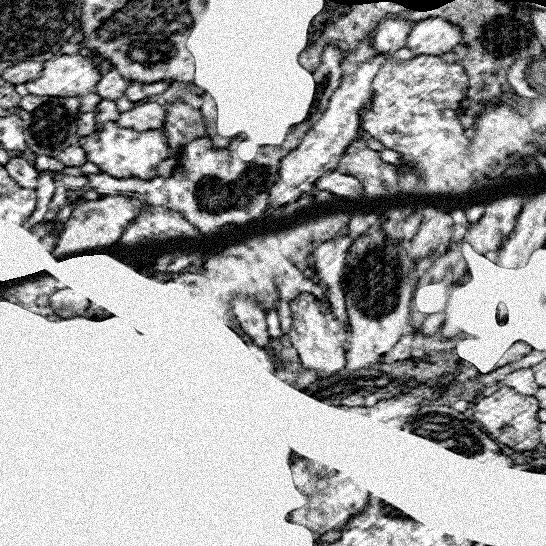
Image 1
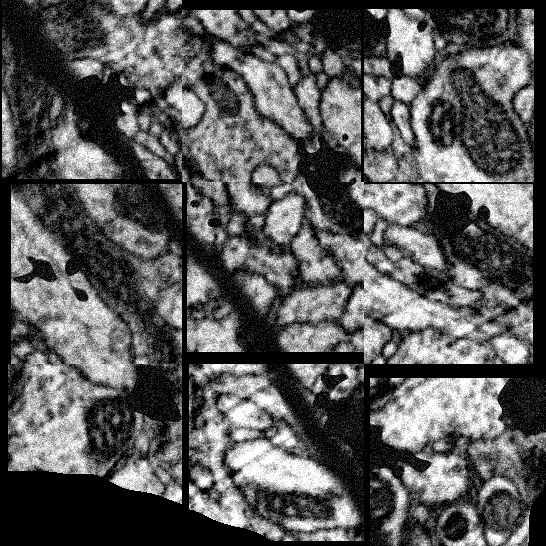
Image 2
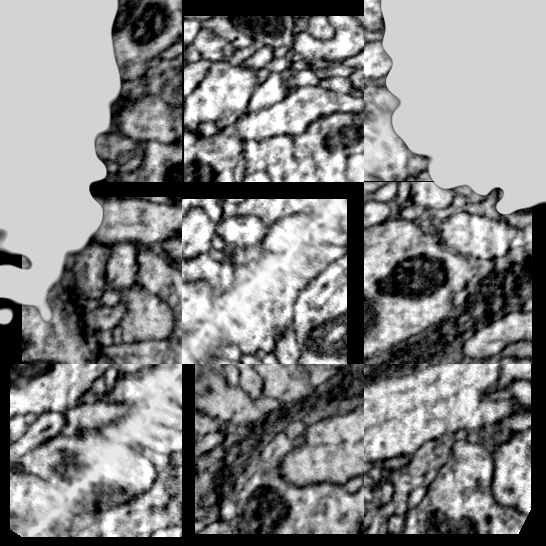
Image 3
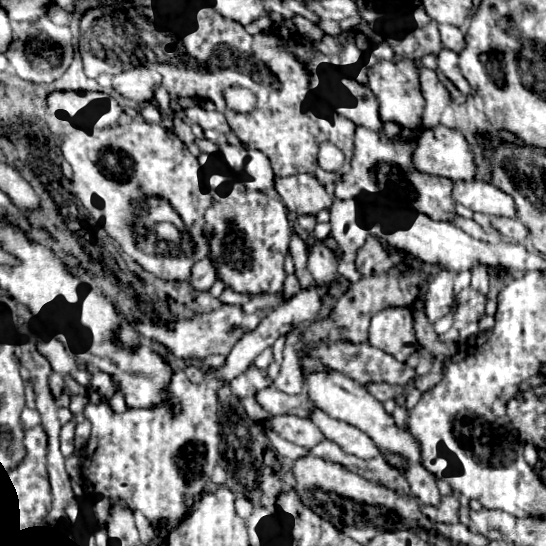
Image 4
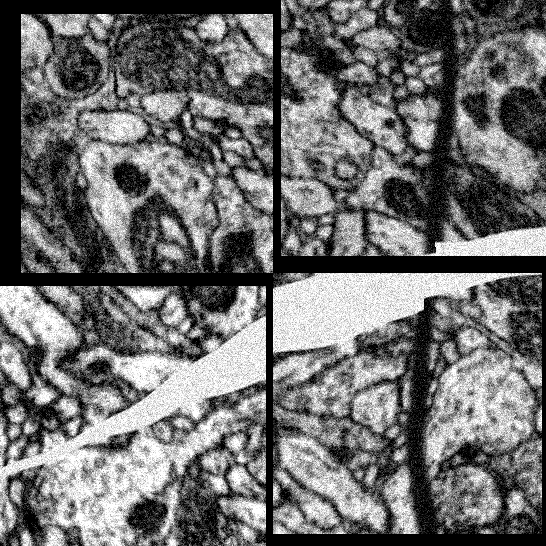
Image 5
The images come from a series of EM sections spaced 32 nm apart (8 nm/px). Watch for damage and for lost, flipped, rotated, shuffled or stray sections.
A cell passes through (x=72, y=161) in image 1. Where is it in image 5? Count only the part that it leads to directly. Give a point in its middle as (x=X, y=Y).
(x=415, y=86)

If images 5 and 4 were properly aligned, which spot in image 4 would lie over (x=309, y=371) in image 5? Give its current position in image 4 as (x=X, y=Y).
(x=319, y=301)

